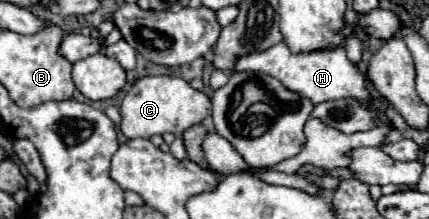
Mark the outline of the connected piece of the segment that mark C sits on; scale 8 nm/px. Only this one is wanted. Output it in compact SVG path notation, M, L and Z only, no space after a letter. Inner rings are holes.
M147 76L131 86L119 110L123 114L119 128L127 138L151 138L165 132L181 136L187 128L201 124L209 116L211 100L205 92L191 88L189 82L179 76Z

